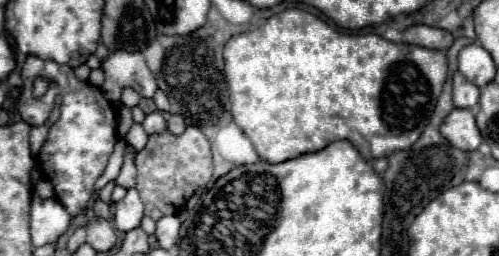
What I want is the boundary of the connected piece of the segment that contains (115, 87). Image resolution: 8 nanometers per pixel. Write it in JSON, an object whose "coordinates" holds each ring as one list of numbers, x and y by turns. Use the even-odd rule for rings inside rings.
{"coordinates":[[114,52,102,62,102,70,106,74,102,92,114,104,120,102,124,86,132,86,144,98,154,98,154,92,158,90,156,78,140,52]]}

